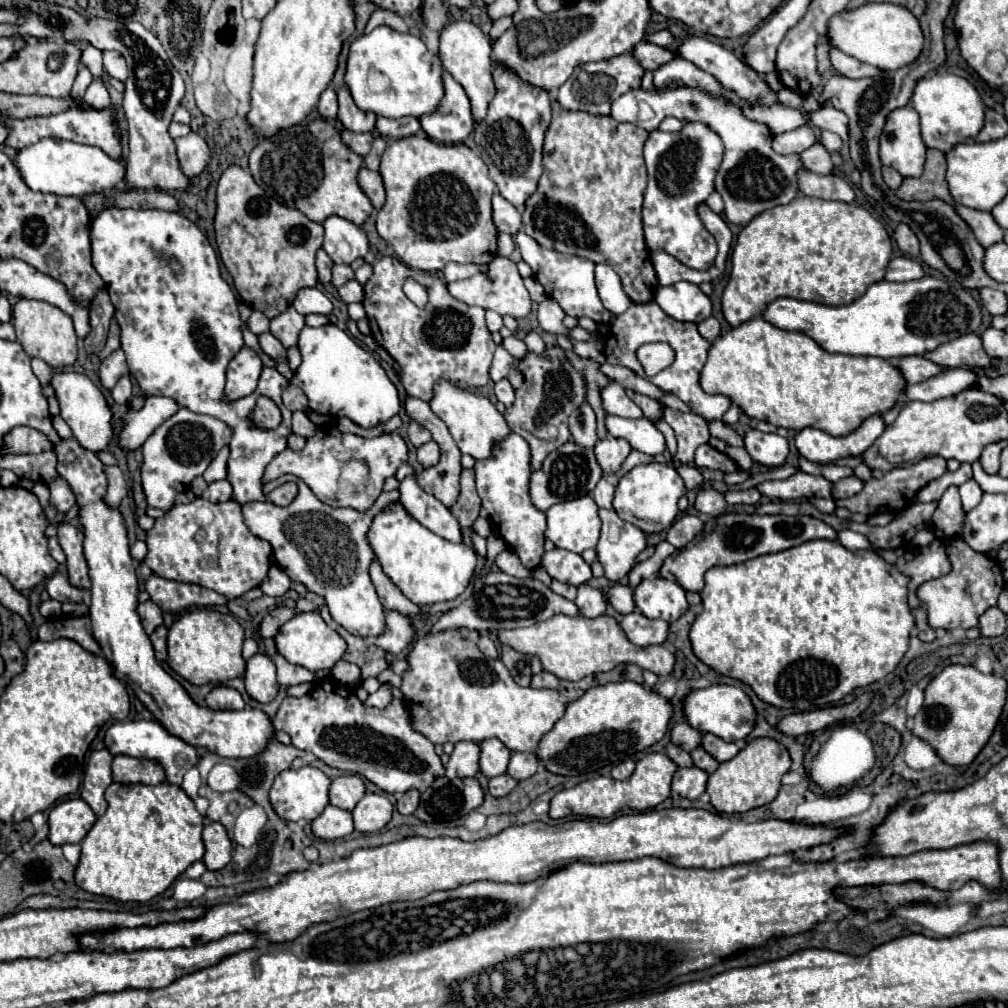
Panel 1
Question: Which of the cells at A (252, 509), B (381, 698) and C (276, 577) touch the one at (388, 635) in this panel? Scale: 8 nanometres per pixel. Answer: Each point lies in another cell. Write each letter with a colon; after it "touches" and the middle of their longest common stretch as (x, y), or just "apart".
A: touches (383, 627)
B: apart
C: apart

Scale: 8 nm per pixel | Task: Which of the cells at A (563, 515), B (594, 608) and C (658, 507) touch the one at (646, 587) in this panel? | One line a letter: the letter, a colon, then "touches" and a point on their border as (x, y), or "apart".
A: apart
B: apart
C: apart

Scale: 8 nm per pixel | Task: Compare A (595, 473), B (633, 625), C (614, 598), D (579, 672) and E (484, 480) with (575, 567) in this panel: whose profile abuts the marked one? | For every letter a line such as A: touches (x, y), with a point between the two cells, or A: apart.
A: apart
B: apart
C: apart
D: apart
E: touches (541, 557)

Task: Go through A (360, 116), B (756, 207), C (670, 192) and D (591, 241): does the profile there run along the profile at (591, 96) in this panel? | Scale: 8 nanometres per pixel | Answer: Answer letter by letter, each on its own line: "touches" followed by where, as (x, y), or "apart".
A: apart
B: touches (620, 96)
C: apart
D: touches (578, 110)

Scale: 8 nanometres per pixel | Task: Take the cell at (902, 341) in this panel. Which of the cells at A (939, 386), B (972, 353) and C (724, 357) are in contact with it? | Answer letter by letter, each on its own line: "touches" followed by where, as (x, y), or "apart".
A: apart
B: touches (947, 342)
C: touches (818, 344)

